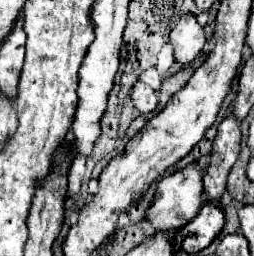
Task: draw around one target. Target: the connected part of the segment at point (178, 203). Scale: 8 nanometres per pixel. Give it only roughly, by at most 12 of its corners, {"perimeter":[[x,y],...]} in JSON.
{"perimeter":[[202,168],[164,176],[146,222],[174,232],[200,212]]}

